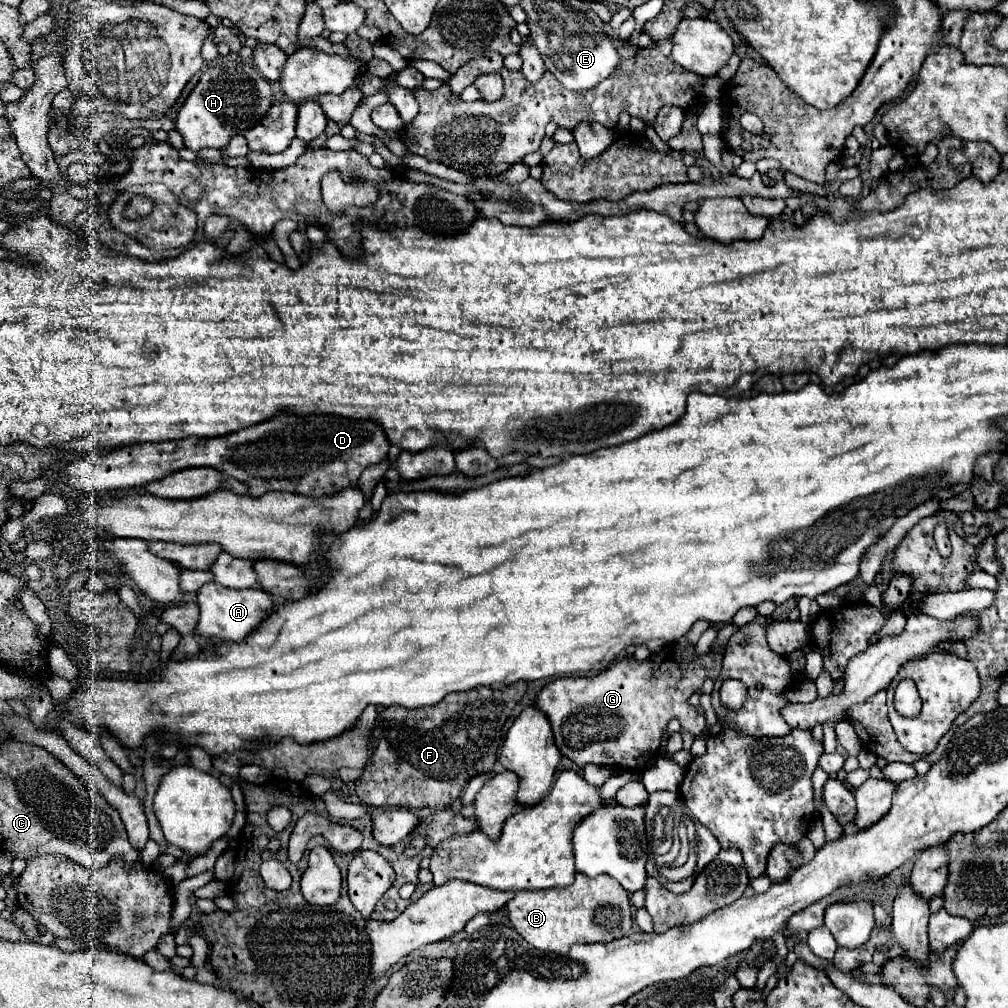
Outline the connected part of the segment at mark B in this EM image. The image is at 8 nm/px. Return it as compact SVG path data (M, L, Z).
M575 874L575 882L567 888L519 890L505 910L523 940L537 950L553 954L567 954L573 944L609 944L627 936L633 922L627 890L619 886L615 878L605 874L597 878Z

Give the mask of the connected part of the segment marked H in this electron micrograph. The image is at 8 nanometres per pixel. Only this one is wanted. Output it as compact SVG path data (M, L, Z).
M221 60L201 74L197 86L175 116L175 130L183 136L185 148L193 152L201 148L225 148L231 136L255 126L271 104L271 86L259 76L255 66Z

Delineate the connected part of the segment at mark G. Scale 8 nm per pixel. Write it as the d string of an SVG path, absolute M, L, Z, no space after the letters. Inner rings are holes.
M665 644L661 652L651 654L645 662L621 658L597 676L557 678L539 692L535 706L549 716L561 754L579 768L603 764L641 772L643 764L649 768L655 760L659 740L669 720L677 718L693 736L705 730L705 716L689 704L689 696L695 694L707 678L719 678L723 652L725 646L697 654L695 646Z

